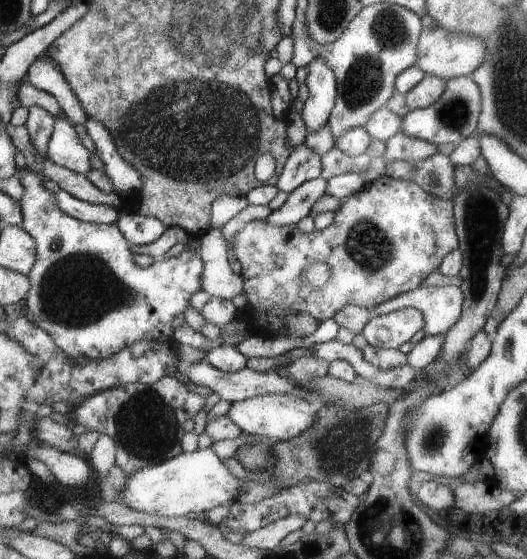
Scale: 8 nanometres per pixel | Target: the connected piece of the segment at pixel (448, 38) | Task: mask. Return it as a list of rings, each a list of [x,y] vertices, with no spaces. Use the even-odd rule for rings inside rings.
[[[420,16],[421,30],[417,39],[417,58],[415,64],[426,75],[435,75],[445,82],[450,78],[467,77],[483,62],[485,44],[481,38],[471,34],[453,34],[451,30],[444,30],[429,16]]]

